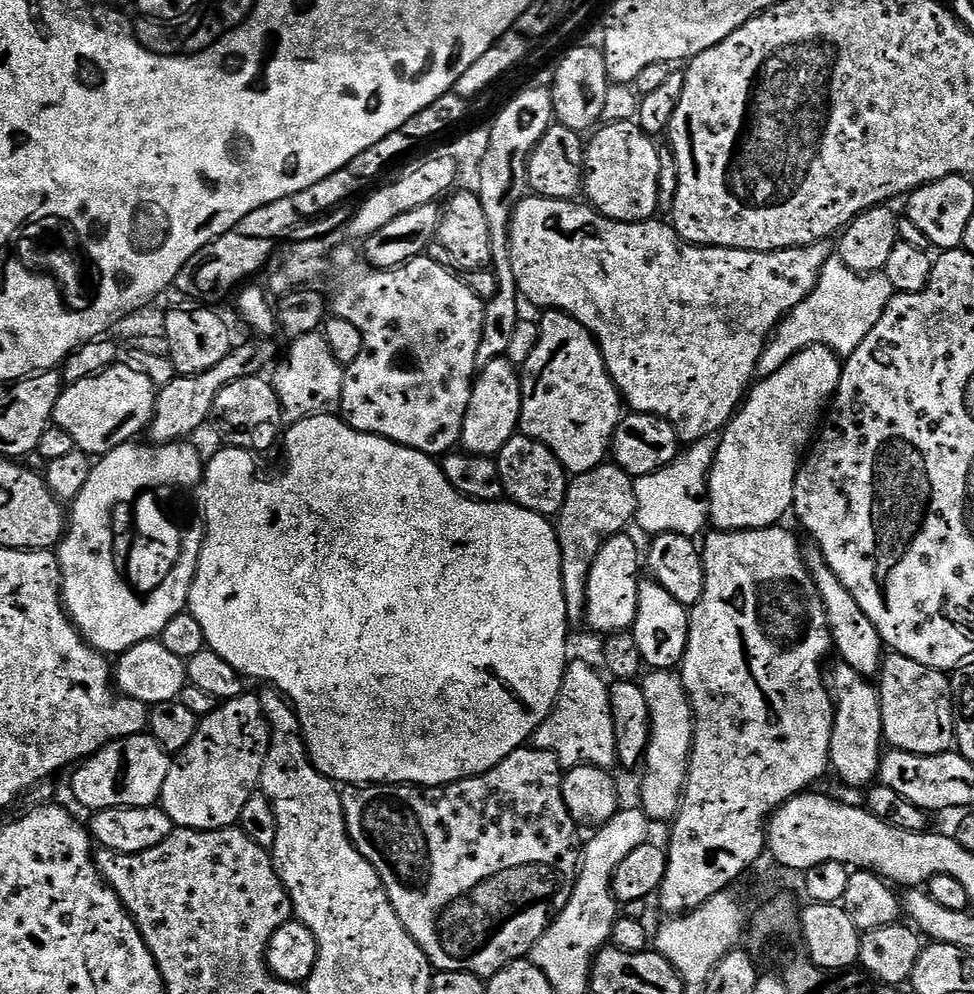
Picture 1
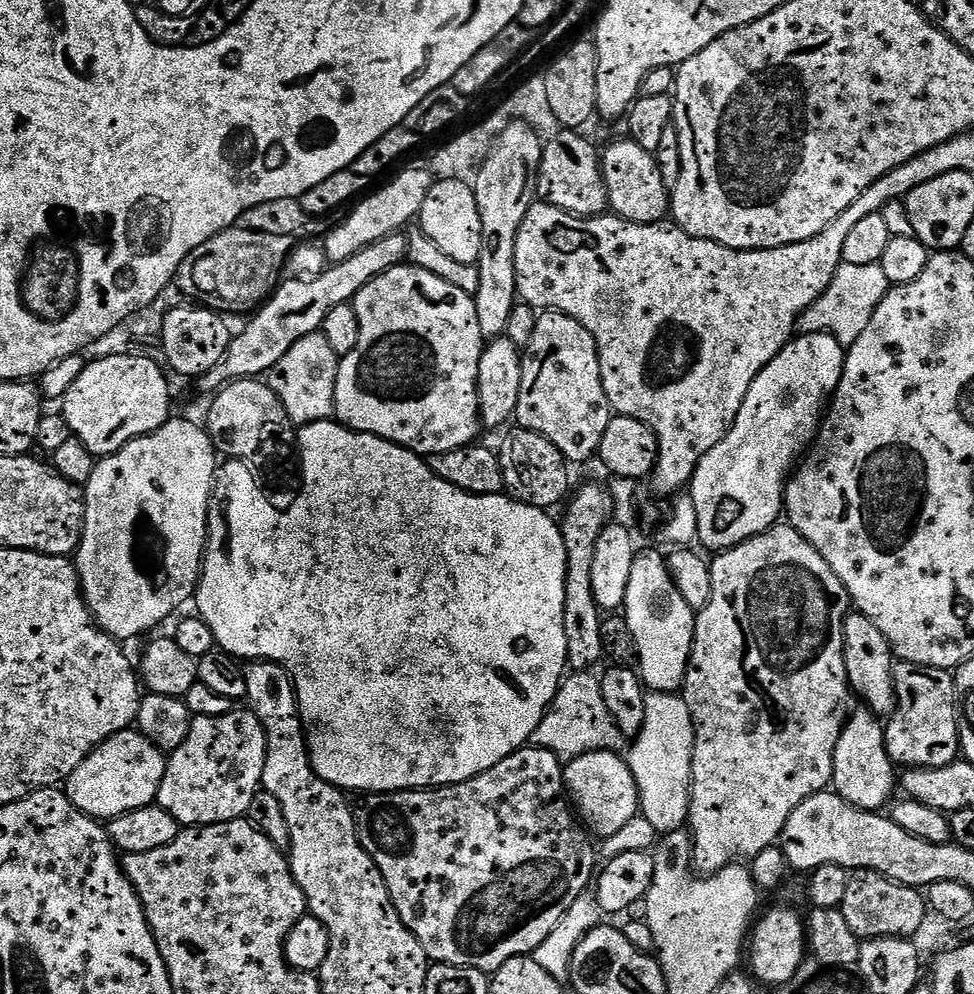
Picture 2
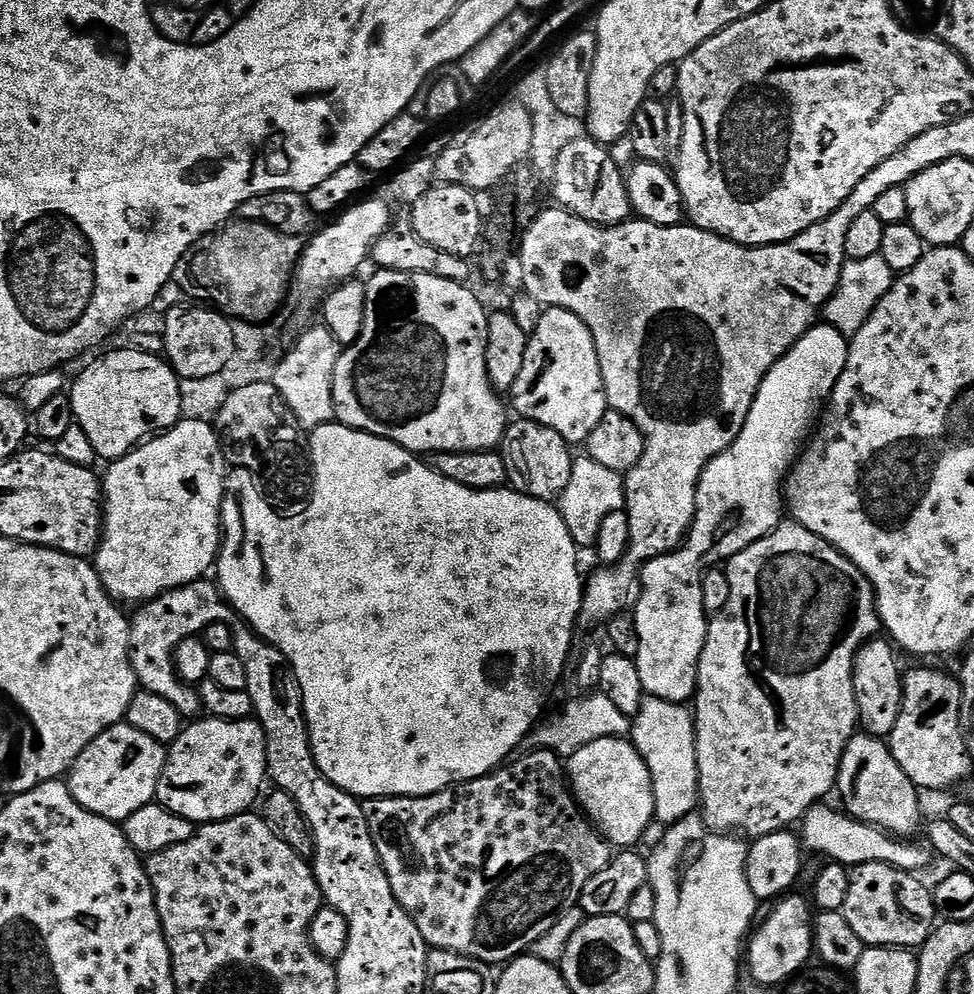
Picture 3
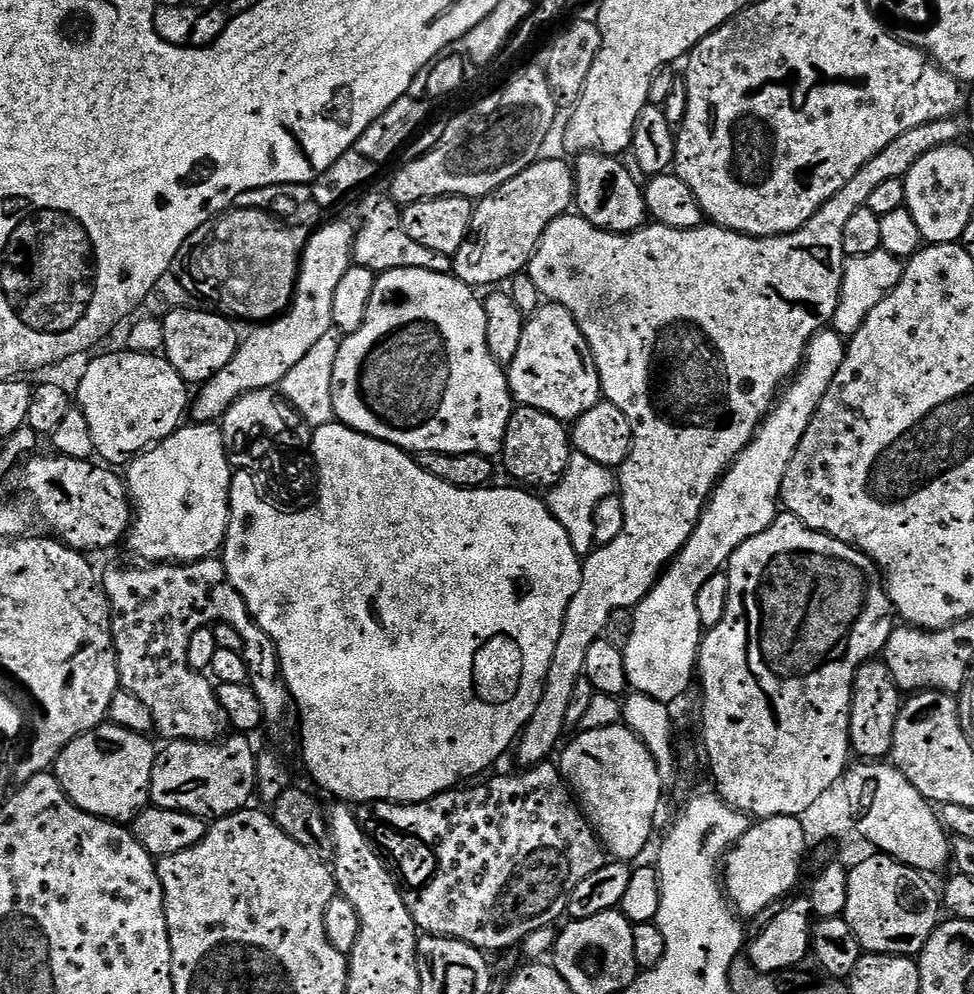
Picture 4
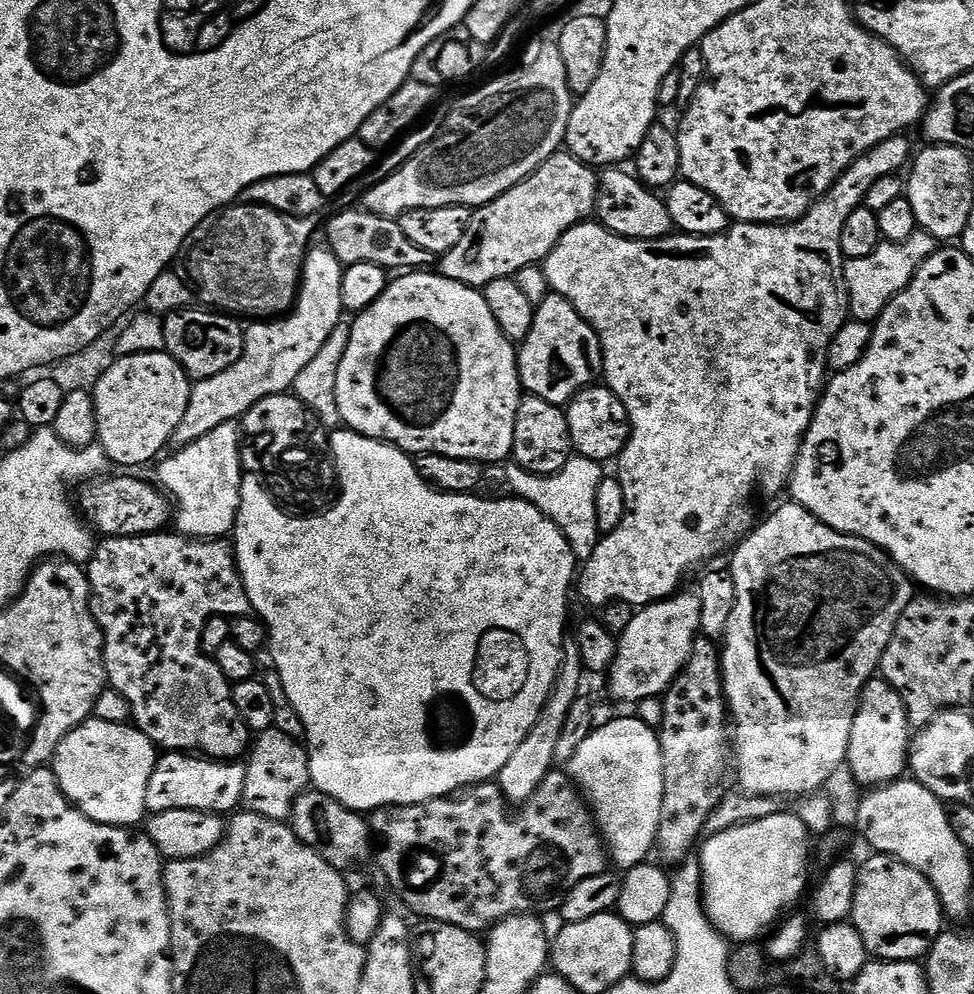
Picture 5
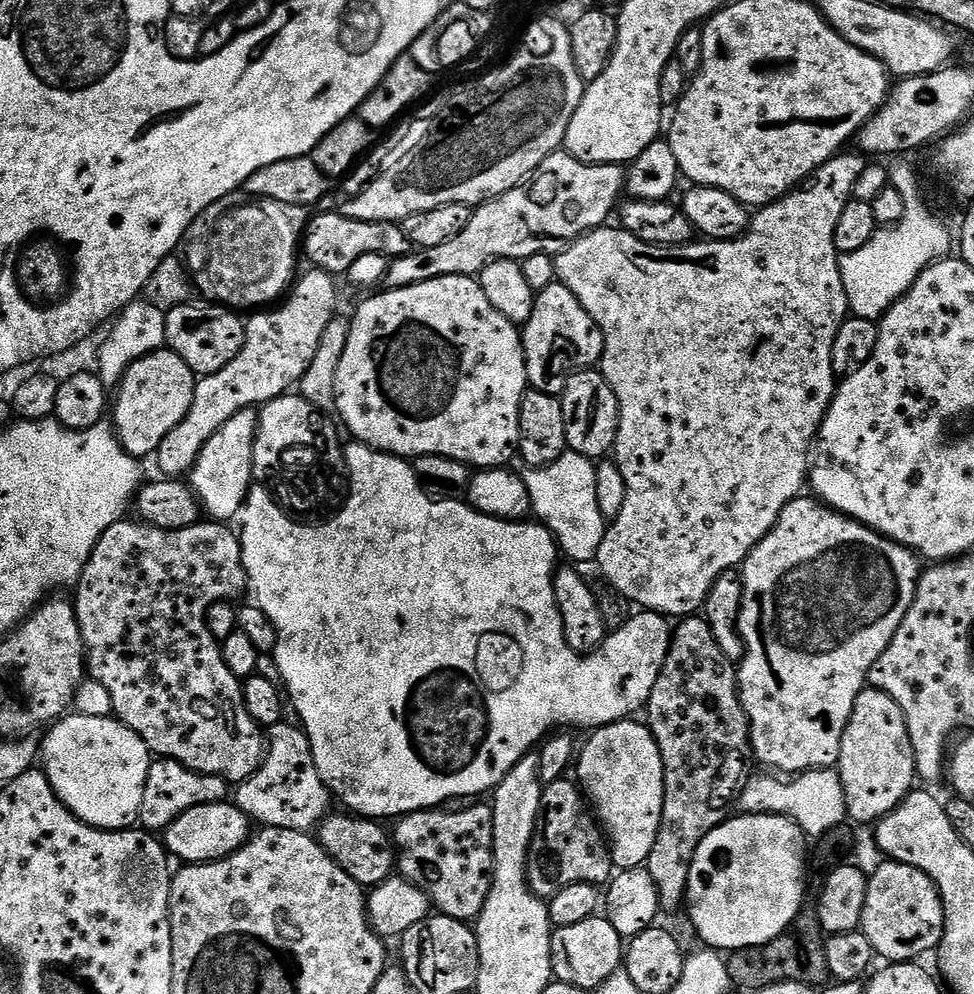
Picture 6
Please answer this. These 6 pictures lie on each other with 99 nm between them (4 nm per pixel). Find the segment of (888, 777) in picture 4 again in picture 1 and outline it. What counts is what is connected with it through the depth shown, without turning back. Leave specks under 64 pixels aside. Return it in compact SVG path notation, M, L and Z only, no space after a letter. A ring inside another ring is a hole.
M836 662L830 668L830 691L836 705L834 730L830 738L831 771L840 775L842 783L852 788L867 789L879 777L880 757L886 744L877 685L869 677L858 674L854 666Z

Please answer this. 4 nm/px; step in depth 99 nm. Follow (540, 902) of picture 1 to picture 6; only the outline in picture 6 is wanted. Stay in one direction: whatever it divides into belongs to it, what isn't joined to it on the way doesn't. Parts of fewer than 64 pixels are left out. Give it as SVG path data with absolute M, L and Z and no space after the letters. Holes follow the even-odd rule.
M565 778L544 788L526 871L532 893L541 898L551 898L574 882L604 886L611 881L614 865L610 845L575 779ZM472 802L469 808L460 808L457 812L444 812L448 810L425 810L423 812L409 812L407 816L401 816L395 821L396 829L391 829L390 837L391 843L395 849L395 867L398 869L399 875L403 876L405 880L409 880L414 886L418 886L418 890L422 890L428 895L429 905L439 915L449 916L455 920L462 920L465 922L475 921L476 917L480 915L482 906L486 902L486 898L490 894L490 886L492 885L492 809L484 806L479 808L479 803Z

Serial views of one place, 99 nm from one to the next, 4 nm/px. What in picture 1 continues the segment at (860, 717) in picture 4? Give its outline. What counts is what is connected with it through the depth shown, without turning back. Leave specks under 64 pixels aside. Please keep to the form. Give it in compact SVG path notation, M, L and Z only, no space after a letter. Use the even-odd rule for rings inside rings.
M805 547L803 554L806 566L814 578L814 586L820 592L824 603L835 655L840 655L837 657L846 666L854 666L854 670L858 670L858 674L869 678L875 677L880 671L880 665L884 663L886 645L878 634L874 622L870 622L870 618L866 618L862 606L858 606L858 602L854 602L854 594L850 594L850 590L846 590L846 586L842 586L838 574L834 574L834 570L830 570L820 548Z

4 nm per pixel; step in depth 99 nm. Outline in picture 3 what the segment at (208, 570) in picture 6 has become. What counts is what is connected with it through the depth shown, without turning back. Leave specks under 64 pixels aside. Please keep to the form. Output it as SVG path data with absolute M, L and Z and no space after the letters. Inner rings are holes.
M211 579L195 580L185 588L165 592L157 600L149 600L131 613L128 630L128 657L136 675L136 683L143 691L153 692L170 702L184 718L194 718L201 711L199 693L185 684L176 673L175 652L186 637L203 633L208 625L221 623L226 617L226 604L221 592Z

